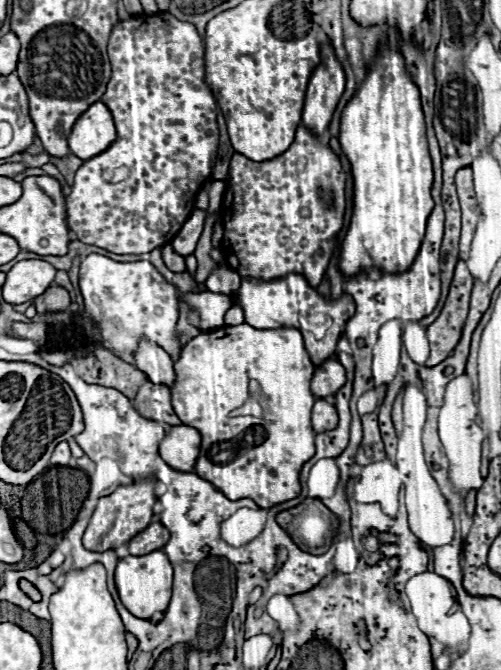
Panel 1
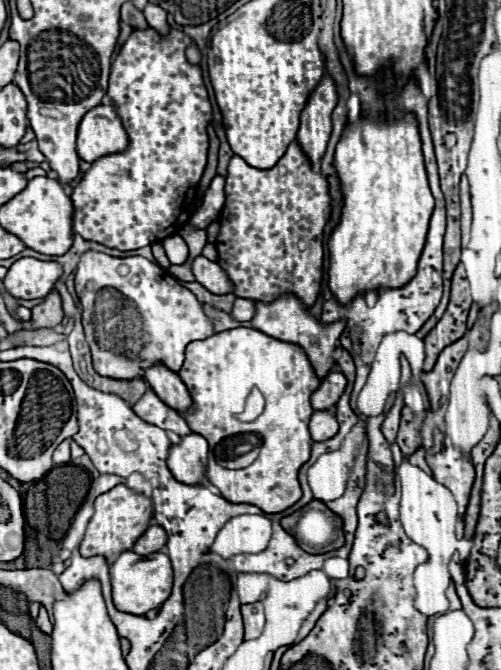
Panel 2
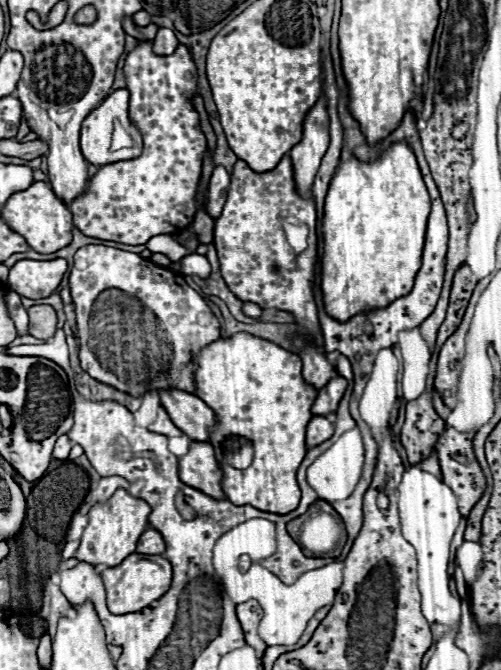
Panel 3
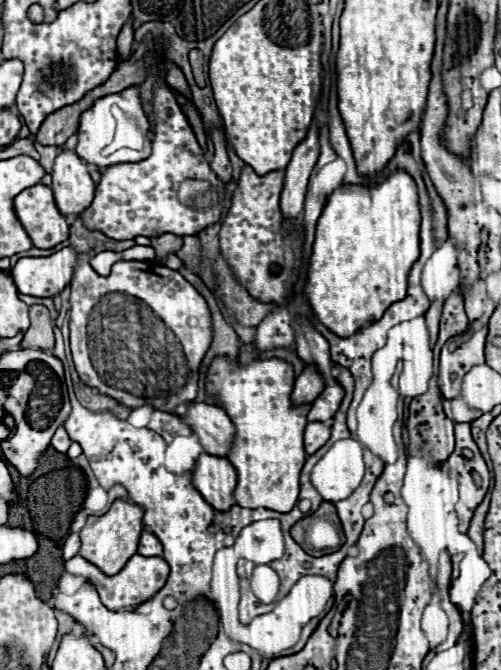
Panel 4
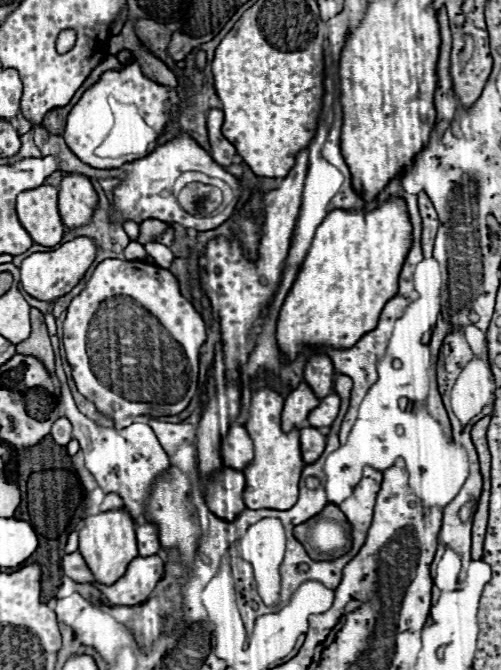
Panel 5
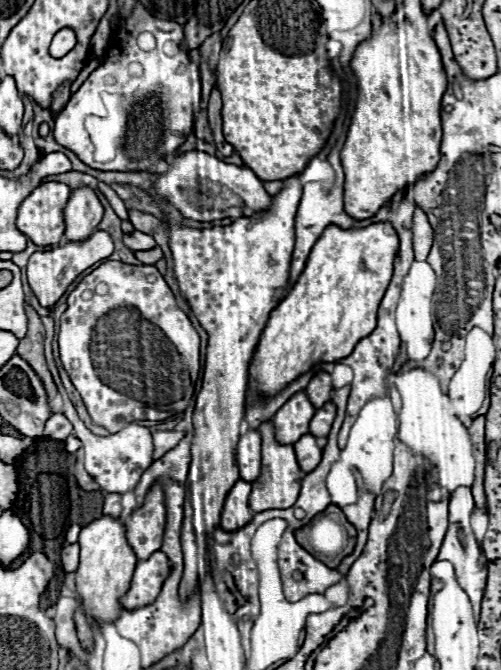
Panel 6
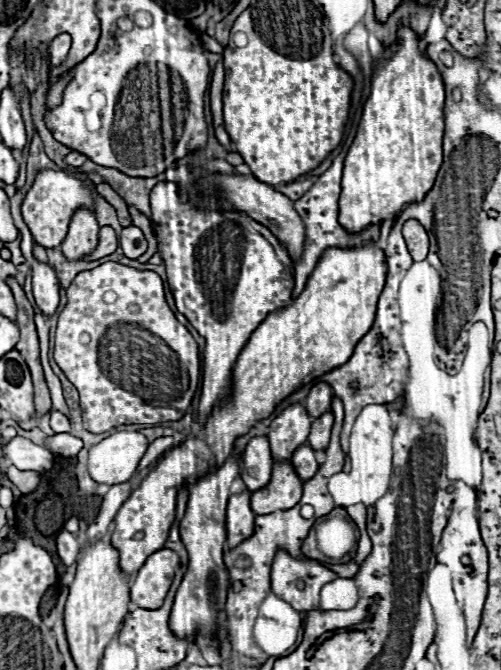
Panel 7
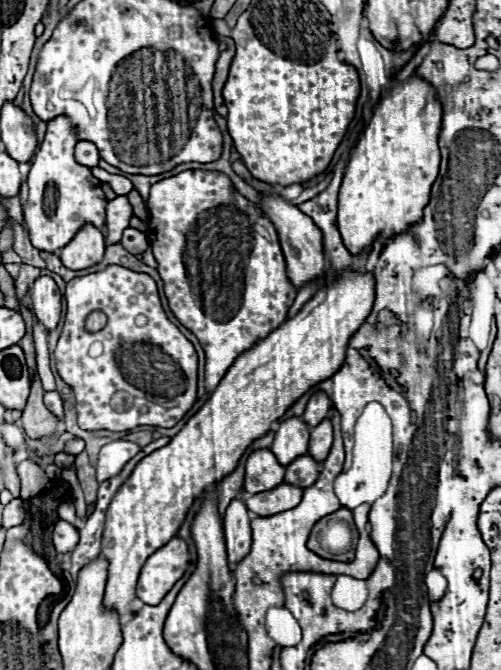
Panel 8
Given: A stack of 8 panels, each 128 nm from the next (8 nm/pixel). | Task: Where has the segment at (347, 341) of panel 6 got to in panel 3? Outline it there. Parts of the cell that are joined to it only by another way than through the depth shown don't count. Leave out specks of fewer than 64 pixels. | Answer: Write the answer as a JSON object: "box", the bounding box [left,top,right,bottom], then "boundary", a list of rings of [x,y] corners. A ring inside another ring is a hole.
{"box":[320,140,430,322],"boundary":[[[406,140],[390,144],[374,160],[362,162],[356,156],[340,160],[328,188],[322,220],[324,252],[320,288],[324,294],[324,308],[328,316],[346,322],[360,312],[384,308],[392,300],[406,296],[412,290],[416,272],[420,270],[428,214],[430,194],[422,180],[416,156]]]}

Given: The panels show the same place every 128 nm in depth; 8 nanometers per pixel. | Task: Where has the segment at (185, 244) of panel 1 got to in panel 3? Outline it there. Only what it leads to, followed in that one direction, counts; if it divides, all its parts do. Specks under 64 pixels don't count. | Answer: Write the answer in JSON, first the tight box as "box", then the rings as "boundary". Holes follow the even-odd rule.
{"box":[206,166,230,218],"boundary":[[[216,166],[210,178],[210,186],[208,186],[208,204],[206,204],[208,216],[212,218],[220,216],[222,206],[226,202],[228,186],[230,186],[230,174],[222,166]]]}

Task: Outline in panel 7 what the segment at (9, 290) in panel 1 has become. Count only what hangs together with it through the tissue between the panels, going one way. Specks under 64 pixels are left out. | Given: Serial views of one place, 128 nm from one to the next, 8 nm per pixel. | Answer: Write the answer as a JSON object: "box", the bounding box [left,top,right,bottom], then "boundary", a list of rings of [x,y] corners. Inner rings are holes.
{"box":[30,226,118,316],"boundary":[[[104,226],[104,228],[100,230],[100,240],[98,240],[96,250],[94,250],[92,254],[84,256],[82,260],[84,260],[84,262],[100,260],[100,258],[104,258],[104,256],[112,254],[116,248],[118,248],[118,238],[116,238],[116,232],[114,232],[110,226]],[[32,258],[30,260],[30,274],[32,274],[32,292],[34,292],[36,306],[46,316],[54,314],[54,310],[58,308],[58,292],[60,292],[60,290],[56,290],[60,280],[58,280],[54,266]]]}

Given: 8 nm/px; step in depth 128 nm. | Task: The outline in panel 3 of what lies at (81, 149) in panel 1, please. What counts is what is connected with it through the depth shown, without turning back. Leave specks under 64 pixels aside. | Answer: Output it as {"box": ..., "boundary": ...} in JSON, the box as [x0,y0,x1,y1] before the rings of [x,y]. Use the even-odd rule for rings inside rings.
{"box":[80,88,140,164],"boundary":[[[120,88],[114,90],[106,100],[92,110],[86,120],[82,122],[82,132],[80,132],[80,148],[84,158],[90,164],[112,164],[120,160],[130,160],[140,154],[140,144],[132,148],[122,148],[116,152],[110,152],[110,140],[112,140],[112,130],[114,130],[114,120],[118,120],[124,128],[136,130],[128,122],[128,90]]]}

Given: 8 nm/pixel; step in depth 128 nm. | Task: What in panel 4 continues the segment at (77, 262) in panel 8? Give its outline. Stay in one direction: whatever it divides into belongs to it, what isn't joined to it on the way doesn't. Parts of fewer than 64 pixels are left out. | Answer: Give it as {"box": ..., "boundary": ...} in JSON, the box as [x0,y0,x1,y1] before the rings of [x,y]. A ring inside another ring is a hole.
{"box":[52,142,94,216],"boundary":[[[74,142],[60,146],[62,152],[54,158],[52,190],[56,204],[64,216],[78,216],[94,198],[94,182],[86,162],[74,152]]]}

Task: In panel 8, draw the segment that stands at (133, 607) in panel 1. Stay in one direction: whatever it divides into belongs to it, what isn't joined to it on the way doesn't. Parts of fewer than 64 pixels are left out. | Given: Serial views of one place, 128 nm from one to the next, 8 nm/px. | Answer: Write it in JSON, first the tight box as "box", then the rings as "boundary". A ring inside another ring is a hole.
{"box":[52,520,190,606],"boundary":[[[58,520],[54,524],[52,540],[54,540],[54,546],[56,546],[58,554],[72,552],[76,548],[76,544],[78,544],[78,530],[72,524],[68,524],[66,520]],[[172,538],[142,566],[136,596],[148,606],[156,606],[156,602],[162,602],[170,588],[184,576],[188,568],[188,558],[190,556],[186,542],[180,538]]]}

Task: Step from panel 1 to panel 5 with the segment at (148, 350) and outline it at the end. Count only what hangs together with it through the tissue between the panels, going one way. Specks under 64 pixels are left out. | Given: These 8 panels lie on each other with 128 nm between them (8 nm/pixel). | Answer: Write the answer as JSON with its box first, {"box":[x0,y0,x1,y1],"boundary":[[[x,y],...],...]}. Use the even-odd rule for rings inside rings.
{"box":[218,424,254,470],"boundary":[[[232,424],[228,428],[228,434],[220,440],[218,452],[226,466],[230,466],[234,470],[244,470],[244,466],[248,466],[254,458],[252,440],[250,440],[246,428]]]}

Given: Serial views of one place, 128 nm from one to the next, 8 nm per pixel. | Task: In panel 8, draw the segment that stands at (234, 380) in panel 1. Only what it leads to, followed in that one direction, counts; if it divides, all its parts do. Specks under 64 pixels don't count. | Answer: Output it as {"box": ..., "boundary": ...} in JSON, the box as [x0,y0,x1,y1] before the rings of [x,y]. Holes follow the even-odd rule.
{"box":[246,482,302,516],"boundary":[[[282,482],[280,486],[272,488],[272,490],[250,496],[246,500],[246,506],[250,512],[254,512],[258,516],[272,516],[272,514],[298,506],[300,500],[302,500],[302,488]]]}

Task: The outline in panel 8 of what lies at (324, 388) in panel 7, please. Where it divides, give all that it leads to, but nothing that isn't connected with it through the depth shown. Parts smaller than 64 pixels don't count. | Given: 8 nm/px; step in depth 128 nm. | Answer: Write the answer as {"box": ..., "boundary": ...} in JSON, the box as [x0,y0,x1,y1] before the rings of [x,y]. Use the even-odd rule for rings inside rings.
{"box":[302,392,332,426],"boundary":[[[314,392],[312,398],[310,398],[308,404],[306,404],[306,412],[302,414],[302,418],[306,420],[308,426],[316,426],[316,424],[320,424],[320,422],[328,416],[330,404],[332,404],[332,402],[330,402],[328,394],[324,394],[324,392]]]}

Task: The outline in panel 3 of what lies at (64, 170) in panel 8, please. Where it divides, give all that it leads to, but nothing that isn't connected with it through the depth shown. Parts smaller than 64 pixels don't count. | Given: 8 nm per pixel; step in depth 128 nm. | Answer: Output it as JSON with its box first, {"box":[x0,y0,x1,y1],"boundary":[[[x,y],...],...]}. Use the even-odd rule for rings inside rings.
{"box":[2,182,72,254],"boundary":[[[34,182],[28,190],[16,192],[8,198],[2,210],[4,222],[18,232],[20,236],[26,238],[30,248],[34,248],[40,254],[52,254],[58,252],[60,248],[68,246],[72,242],[72,212],[68,206],[54,194],[52,186],[46,182]]]}

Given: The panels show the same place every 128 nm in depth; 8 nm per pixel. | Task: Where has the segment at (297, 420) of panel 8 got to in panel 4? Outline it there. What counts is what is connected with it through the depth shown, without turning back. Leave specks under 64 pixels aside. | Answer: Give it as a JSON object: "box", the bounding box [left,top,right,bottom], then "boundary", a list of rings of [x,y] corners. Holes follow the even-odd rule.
{"box":[292,364,326,404],"boundary":[[[314,364],[306,366],[294,384],[294,392],[292,392],[294,404],[314,402],[320,396],[320,390],[324,390],[324,386],[326,386],[326,382],[324,382],[322,374],[318,372],[318,368]]]}

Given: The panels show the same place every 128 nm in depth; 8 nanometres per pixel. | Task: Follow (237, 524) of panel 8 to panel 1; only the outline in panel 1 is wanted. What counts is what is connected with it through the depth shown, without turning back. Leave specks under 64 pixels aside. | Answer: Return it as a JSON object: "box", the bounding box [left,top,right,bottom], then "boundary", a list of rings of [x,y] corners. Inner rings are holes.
{"box":[160,426,200,472],"boundary":[[[170,426],[160,442],[160,456],[180,472],[192,472],[200,452],[200,434],[192,426]]]}

